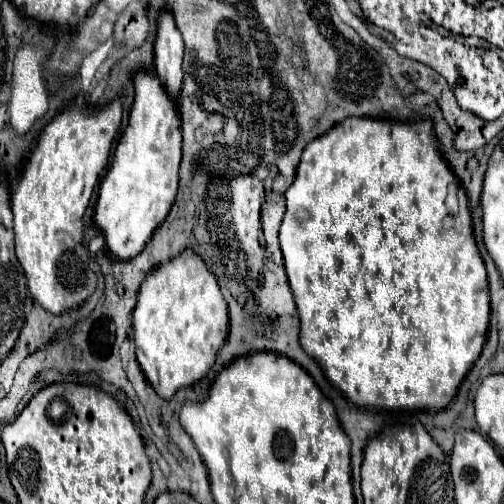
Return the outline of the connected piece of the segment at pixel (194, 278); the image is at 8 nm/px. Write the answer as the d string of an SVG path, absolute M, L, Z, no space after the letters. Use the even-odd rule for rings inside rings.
M192 250L158 266L144 280L134 308L136 358L156 394L170 400L180 388L200 382L212 368L228 334L228 306L204 260Z

